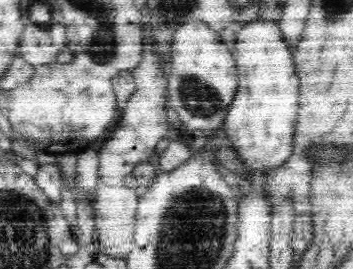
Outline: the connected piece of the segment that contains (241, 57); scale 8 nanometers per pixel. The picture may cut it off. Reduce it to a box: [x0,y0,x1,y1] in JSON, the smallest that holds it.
[223,16,299,173]

